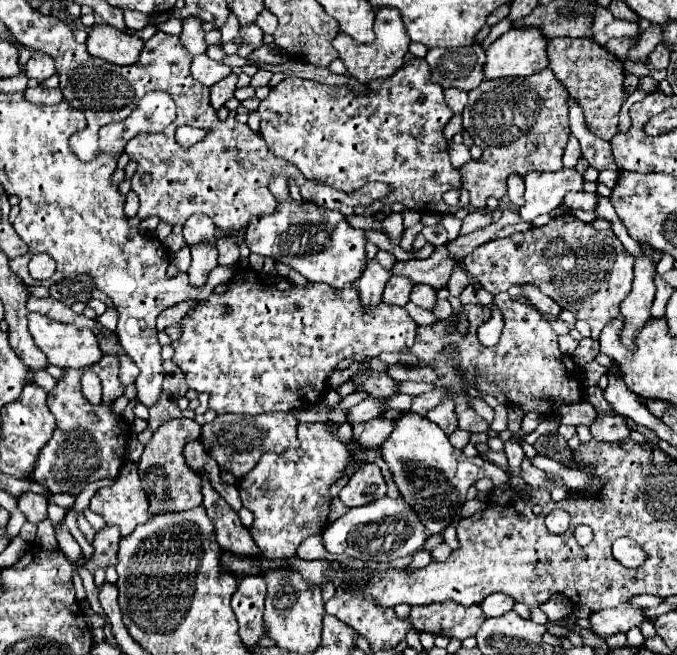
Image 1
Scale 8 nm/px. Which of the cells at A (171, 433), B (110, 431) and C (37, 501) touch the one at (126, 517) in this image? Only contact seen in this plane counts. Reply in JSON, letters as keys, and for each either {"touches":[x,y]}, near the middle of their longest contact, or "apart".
{"A":{"touches":[144,490]},"B":{"touches":[119,470]},"C":"apart"}

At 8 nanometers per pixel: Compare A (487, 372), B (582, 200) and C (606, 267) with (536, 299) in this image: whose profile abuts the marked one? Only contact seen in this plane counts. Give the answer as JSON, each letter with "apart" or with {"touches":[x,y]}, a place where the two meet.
{"A":{"touches":[536,308]},"B":"apart","C":{"touches":[543,292]}}

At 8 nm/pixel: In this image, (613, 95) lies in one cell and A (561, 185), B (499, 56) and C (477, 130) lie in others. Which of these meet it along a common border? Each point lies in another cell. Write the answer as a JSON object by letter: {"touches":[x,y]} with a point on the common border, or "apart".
{"A":"apart","B":{"touches":[546,55]},"C":{"touches":[559,80]}}

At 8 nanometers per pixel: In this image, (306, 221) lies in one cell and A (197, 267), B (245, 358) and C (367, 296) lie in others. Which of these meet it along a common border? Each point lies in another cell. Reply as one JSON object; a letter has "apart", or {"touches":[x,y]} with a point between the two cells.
{"A":"apart","B":{"touches":[332,286]},"C":{"touches":[362,272]}}

